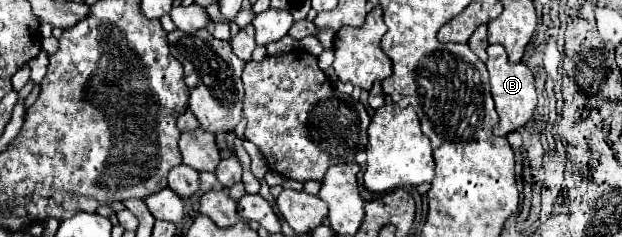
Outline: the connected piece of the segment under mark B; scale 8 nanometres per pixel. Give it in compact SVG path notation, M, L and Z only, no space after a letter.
M490 45L488 47L488 61L486 61L488 73L490 73L490 85L492 85L492 97L496 103L496 111L500 117L498 127L494 127L496 137L506 137L512 131L518 131L524 127L534 109L536 109L536 87L534 87L534 75L524 63L510 65L506 49L502 45Z

